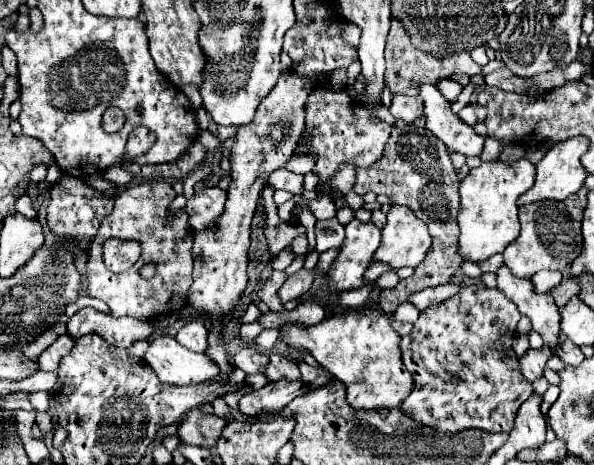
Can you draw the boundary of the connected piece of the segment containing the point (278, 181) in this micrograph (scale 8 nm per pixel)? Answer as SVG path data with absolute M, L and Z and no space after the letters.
M286 169L274 171L274 173L268 177L268 183L270 183L274 189L284 189L284 191L290 191L290 193L294 193L294 195L302 195L302 193L304 193L304 175L292 173L292 171L286 171Z

